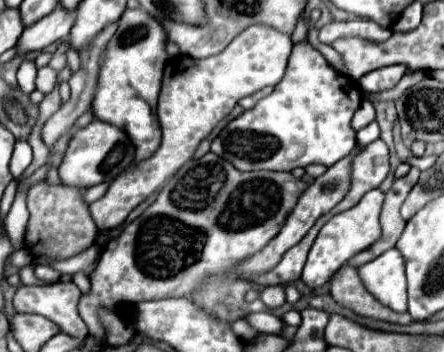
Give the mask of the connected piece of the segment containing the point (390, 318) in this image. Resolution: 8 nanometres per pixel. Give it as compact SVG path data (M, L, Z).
M345 266L335 272L335 276L329 282L331 286L331 296L345 308L367 316L367 318L379 318L387 322L397 322L397 324L409 324L413 318L409 312L395 312L387 306L383 306L373 294L367 292L359 278L359 270L355 266Z

